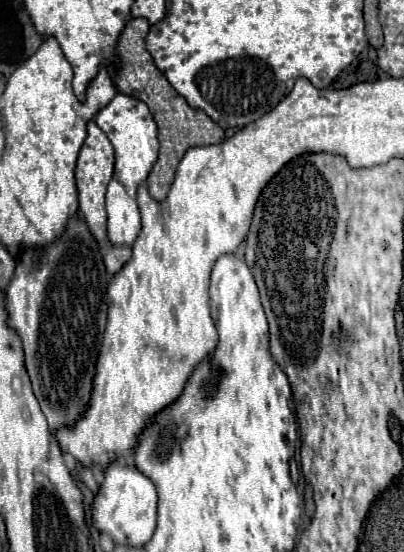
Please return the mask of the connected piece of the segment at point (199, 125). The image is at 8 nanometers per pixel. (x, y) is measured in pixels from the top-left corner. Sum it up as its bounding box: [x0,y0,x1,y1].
[113,19,225,201]

